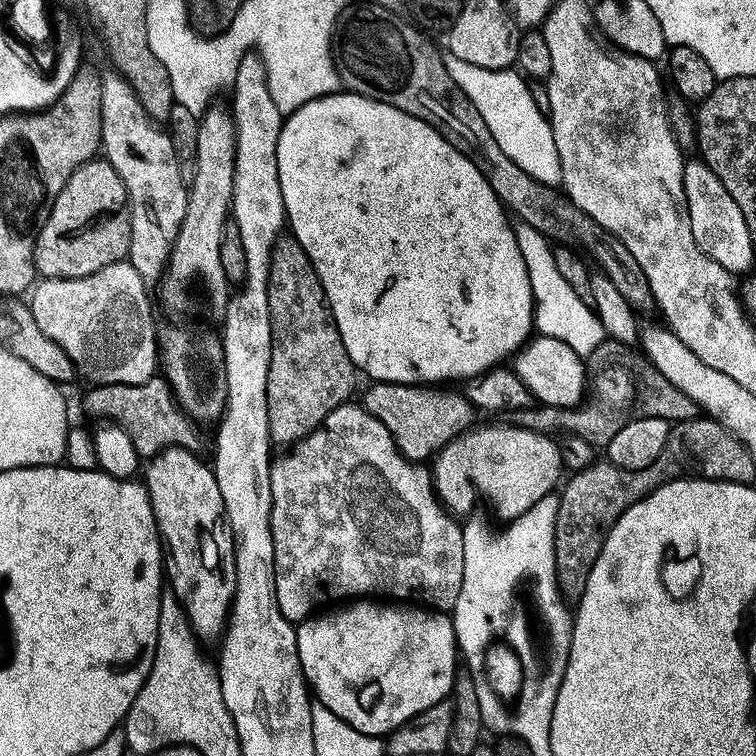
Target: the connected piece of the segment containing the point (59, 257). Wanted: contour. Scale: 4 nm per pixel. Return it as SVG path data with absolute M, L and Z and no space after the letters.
M93 158L80 165L70 174L66 186L62 186L62 194L54 202L48 215L48 221L36 239L34 246L34 262L36 271L46 280L69 280L70 278L86 278L98 270L111 264L119 264L127 257L130 250L130 230L132 221L128 209L128 191L114 166L103 158Z

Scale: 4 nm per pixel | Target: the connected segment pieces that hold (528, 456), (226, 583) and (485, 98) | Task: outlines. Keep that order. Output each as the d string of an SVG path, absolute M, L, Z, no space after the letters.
M511 422L482 424L460 433L436 453L436 465L430 468L432 483L440 503L453 514L471 513L477 507L476 499L485 496L493 504L495 515L501 516L504 522L511 522L549 495L556 483L561 483L560 472L565 471L562 450L551 435L543 432L524 429Z
M168 447L147 461L142 472L142 483L148 489L150 506L154 510L156 528L160 531L166 549L166 580L173 595L186 610L196 639L219 641L228 627L228 613L232 611L232 599L236 593L236 541L224 515L222 490L218 490L218 478L211 467L200 461L197 453L184 447Z
M444 56L444 65L458 82L458 86L478 106L478 114L482 114L482 122L494 134L494 142L502 146L502 154L510 158L510 162L517 164L530 178L534 178L543 184L553 186L560 184L562 178L562 166L558 158L558 146L554 146L554 134L552 125L548 123L548 117L542 111L542 104L532 97L528 89L529 81L519 71L507 68L495 68L486 70L482 66L470 66L462 62L462 58Z

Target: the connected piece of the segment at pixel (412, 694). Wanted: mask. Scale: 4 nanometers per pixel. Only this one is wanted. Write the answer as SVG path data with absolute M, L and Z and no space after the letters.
M360 598L344 606L349 606L349 608L344 608L341 612L328 612L325 616L317 615L315 618L299 621L296 628L296 641L298 642L298 658L304 671L304 678L308 681L308 687L314 693L315 699L323 707L330 709L334 714L338 714L338 718L342 718L342 722L354 726L354 730L358 730L367 736L384 738L410 718L422 714L422 710L426 710L430 706L451 697L452 683L456 677L458 667L458 649L451 615L429 610L424 606L388 606L392 608L383 608L380 604L383 603L373 602L368 598Z

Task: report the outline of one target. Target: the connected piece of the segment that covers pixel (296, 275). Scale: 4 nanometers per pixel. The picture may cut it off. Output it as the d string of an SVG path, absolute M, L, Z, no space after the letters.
M281 238L276 241L268 271L268 301L272 327L270 370L266 378L268 436L273 445L291 446L305 440L339 404L349 403L353 399L352 391L356 388L358 369L350 354L346 354L346 346L342 342L342 334L338 334L338 326L322 290L322 282L306 250L302 250L295 238Z

